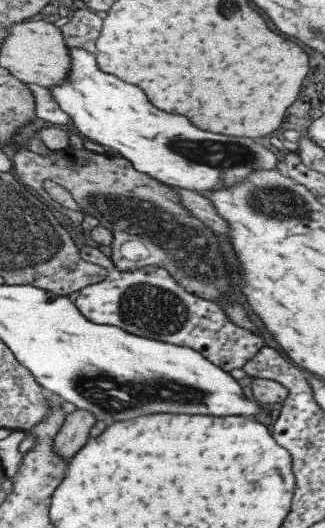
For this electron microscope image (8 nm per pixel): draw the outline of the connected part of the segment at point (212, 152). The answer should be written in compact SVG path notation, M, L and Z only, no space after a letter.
M70 47L73 67L70 78L58 87L51 87L50 93L59 106L72 118L74 126L89 139L104 147L114 148L118 151L119 159L125 158L132 162L137 171L152 176L171 187L181 187L197 192L219 190L223 186L231 186L243 178L254 174L255 171L276 169L275 154L259 144L261 140L251 138L237 138L237 136L219 136L213 132L203 132L191 124L187 116L169 114L155 108L147 94L135 86L127 84L121 78L113 78L111 73L103 72L98 65L96 53L84 48Z

